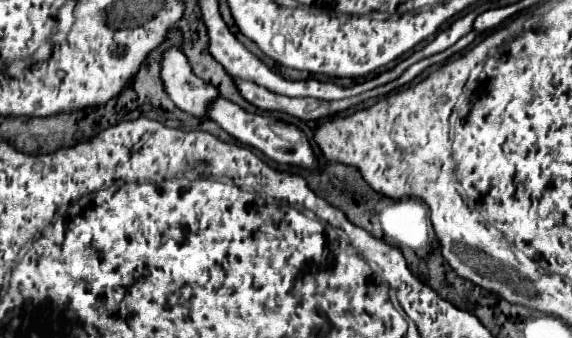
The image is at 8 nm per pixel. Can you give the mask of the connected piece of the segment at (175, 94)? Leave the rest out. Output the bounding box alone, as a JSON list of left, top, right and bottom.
[162,49,218,117]

